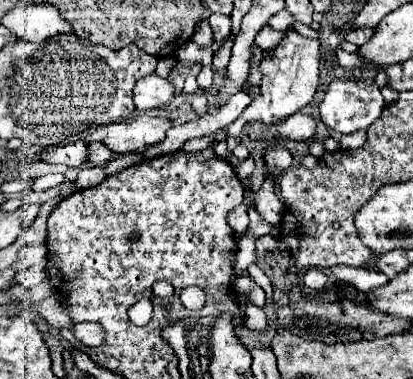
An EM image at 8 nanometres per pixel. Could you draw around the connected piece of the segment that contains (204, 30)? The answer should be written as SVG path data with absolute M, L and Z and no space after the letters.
M206 19L202 23L198 23L198 27L196 27L196 31L194 31L194 35L192 35L190 41L194 41L202 49L210 47L214 43L214 35L212 35L212 29L210 29L210 25L208 25Z

